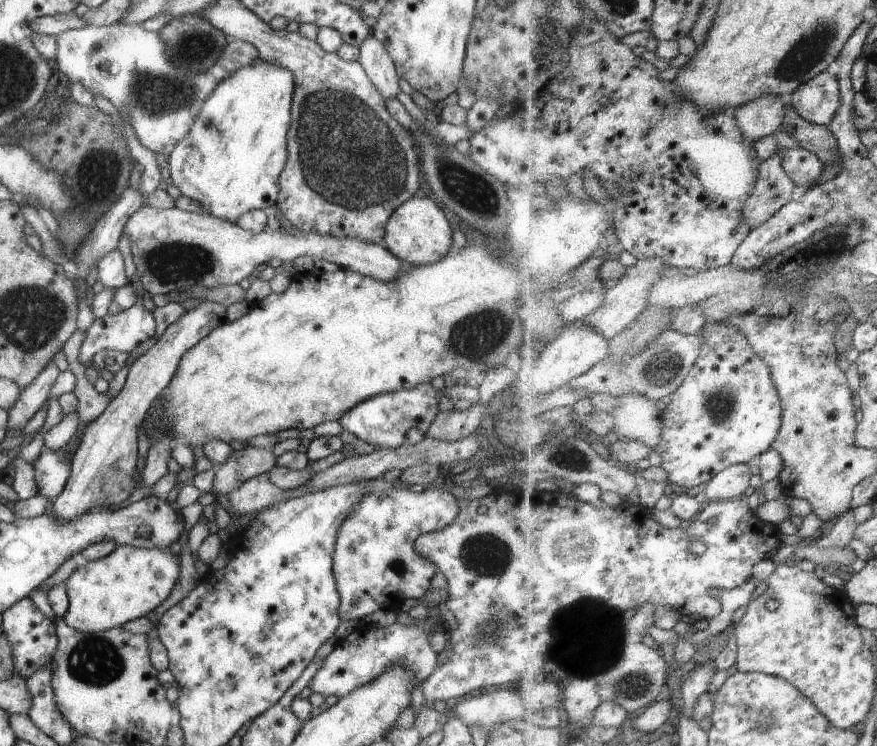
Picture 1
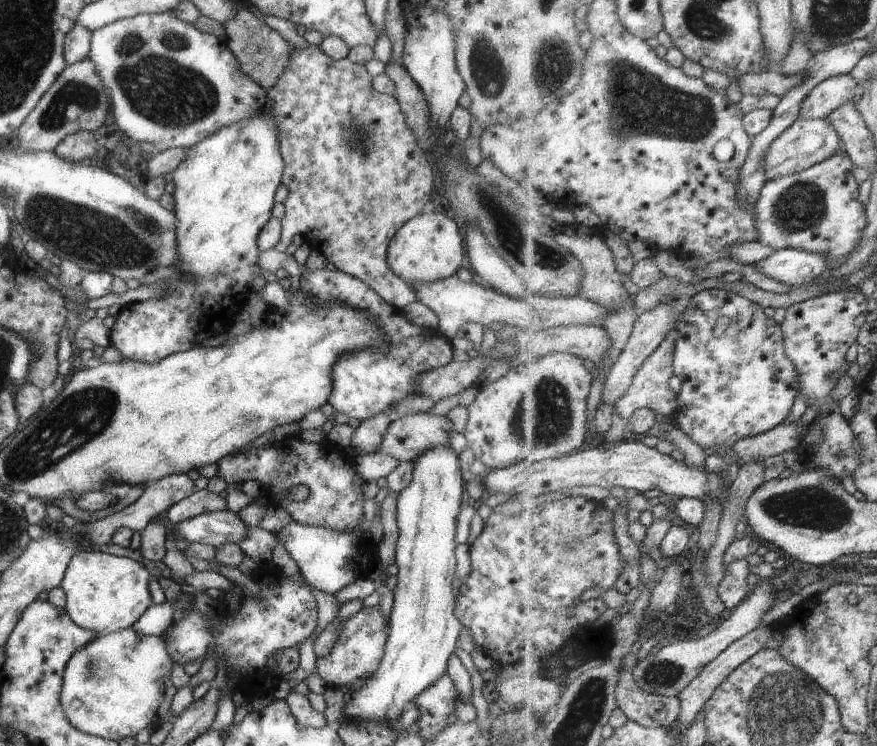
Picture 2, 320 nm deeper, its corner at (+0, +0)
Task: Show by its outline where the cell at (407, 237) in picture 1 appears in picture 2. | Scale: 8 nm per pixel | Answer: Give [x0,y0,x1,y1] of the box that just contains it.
[386,208,463,285]

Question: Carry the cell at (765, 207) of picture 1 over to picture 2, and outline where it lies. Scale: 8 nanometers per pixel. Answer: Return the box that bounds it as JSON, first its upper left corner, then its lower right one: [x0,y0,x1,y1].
[801,74,860,119]

